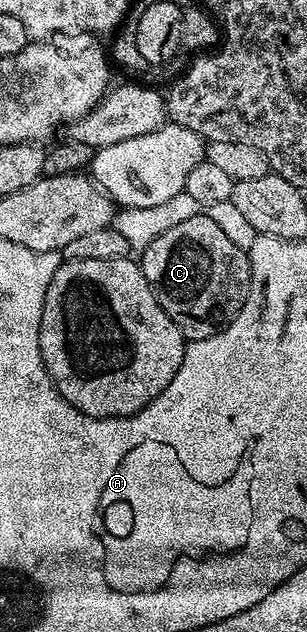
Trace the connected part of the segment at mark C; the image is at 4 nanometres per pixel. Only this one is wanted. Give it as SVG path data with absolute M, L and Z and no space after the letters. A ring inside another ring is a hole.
M201 212L194 219L186 219L178 223L178 227L170 227L154 239L142 250L138 257L140 270L152 285L158 303L174 319L174 323L184 333L188 341L206 339L223 329L228 322L233 321L240 308L246 303L248 293L252 290L252 268L248 262L245 250L234 247L230 239L222 232L222 227L214 223L205 213Z

